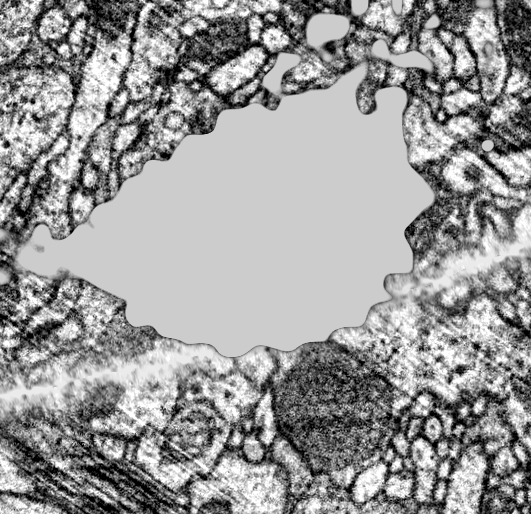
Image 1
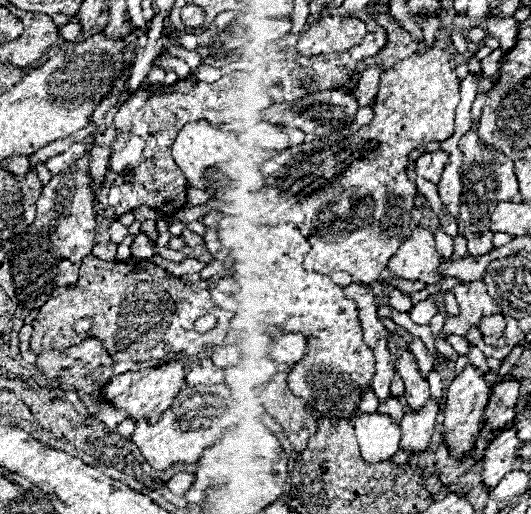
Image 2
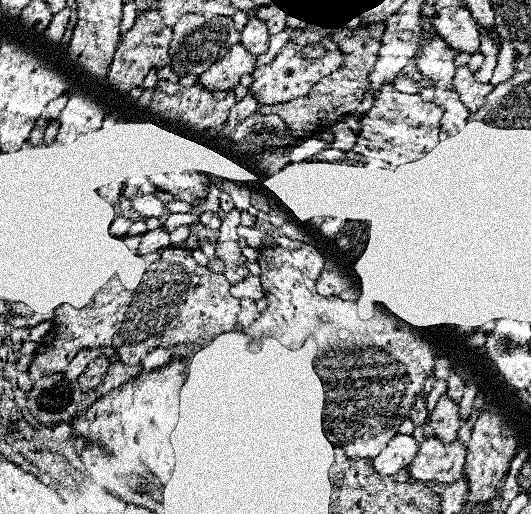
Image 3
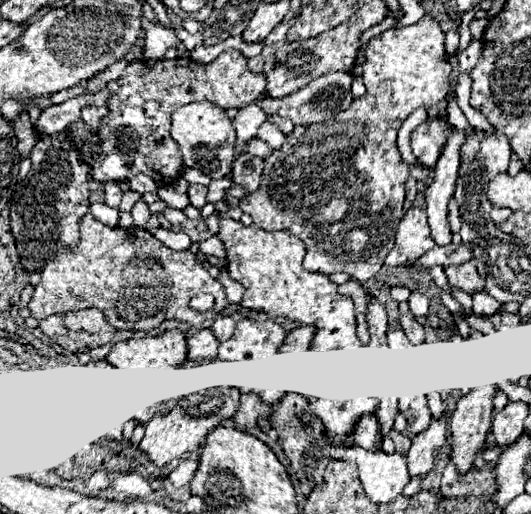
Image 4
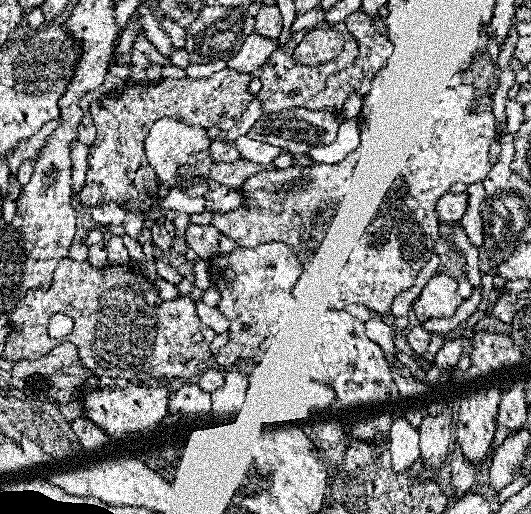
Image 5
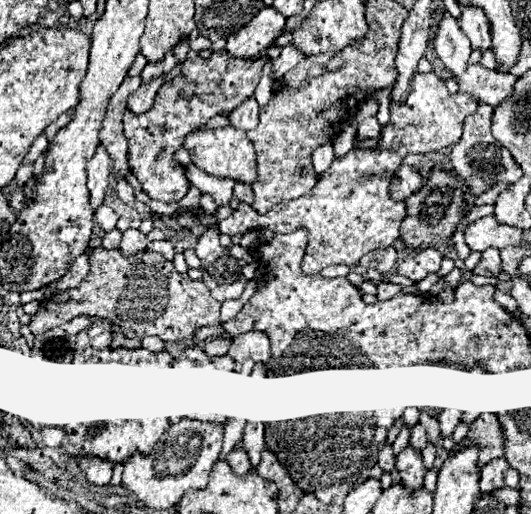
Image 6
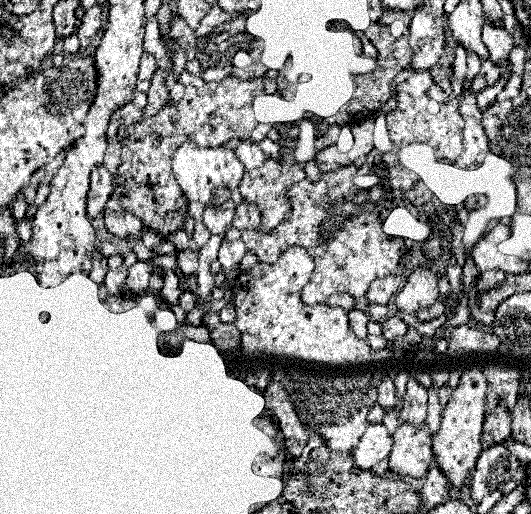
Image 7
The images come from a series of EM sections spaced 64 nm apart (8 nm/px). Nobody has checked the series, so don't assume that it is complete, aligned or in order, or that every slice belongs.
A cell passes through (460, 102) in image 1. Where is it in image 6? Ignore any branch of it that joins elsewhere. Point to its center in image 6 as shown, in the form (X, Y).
(492, 86)

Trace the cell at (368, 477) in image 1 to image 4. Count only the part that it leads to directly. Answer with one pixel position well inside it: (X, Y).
(385, 478)

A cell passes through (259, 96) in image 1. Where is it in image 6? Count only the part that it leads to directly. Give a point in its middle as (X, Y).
(264, 93)

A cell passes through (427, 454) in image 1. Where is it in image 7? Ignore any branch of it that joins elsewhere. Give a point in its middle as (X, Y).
(415, 403)

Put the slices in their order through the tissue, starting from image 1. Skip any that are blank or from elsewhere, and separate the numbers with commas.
1, 6, 3, 7, 5, 2, 4

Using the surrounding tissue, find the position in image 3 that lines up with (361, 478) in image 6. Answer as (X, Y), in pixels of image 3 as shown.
(390, 439)

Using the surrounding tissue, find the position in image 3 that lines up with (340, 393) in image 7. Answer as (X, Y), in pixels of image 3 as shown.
(369, 401)

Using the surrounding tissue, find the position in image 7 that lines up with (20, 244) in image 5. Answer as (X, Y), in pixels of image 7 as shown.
(40, 260)

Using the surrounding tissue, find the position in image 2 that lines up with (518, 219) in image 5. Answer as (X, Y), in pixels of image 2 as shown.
(493, 180)

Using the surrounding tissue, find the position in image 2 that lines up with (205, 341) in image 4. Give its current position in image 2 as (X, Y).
(208, 362)

